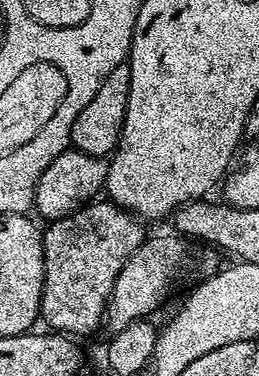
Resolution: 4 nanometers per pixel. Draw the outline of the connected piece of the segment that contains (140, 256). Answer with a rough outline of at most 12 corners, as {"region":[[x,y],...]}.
{"region":[[179,235],[130,254],[106,305],[115,334],[151,317],[192,256]]}

